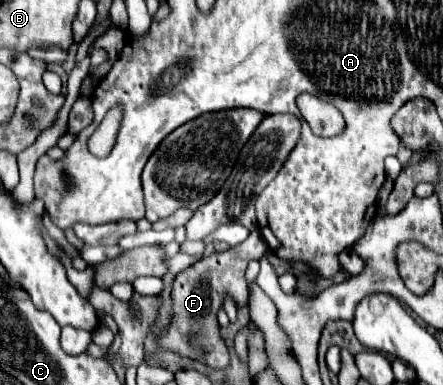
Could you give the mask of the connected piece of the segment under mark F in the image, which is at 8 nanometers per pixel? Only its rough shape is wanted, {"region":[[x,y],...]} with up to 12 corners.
{"region":[[259,230],[177,274],[173,322],[157,346],[229,364],[217,312],[247,306],[245,270]]}

